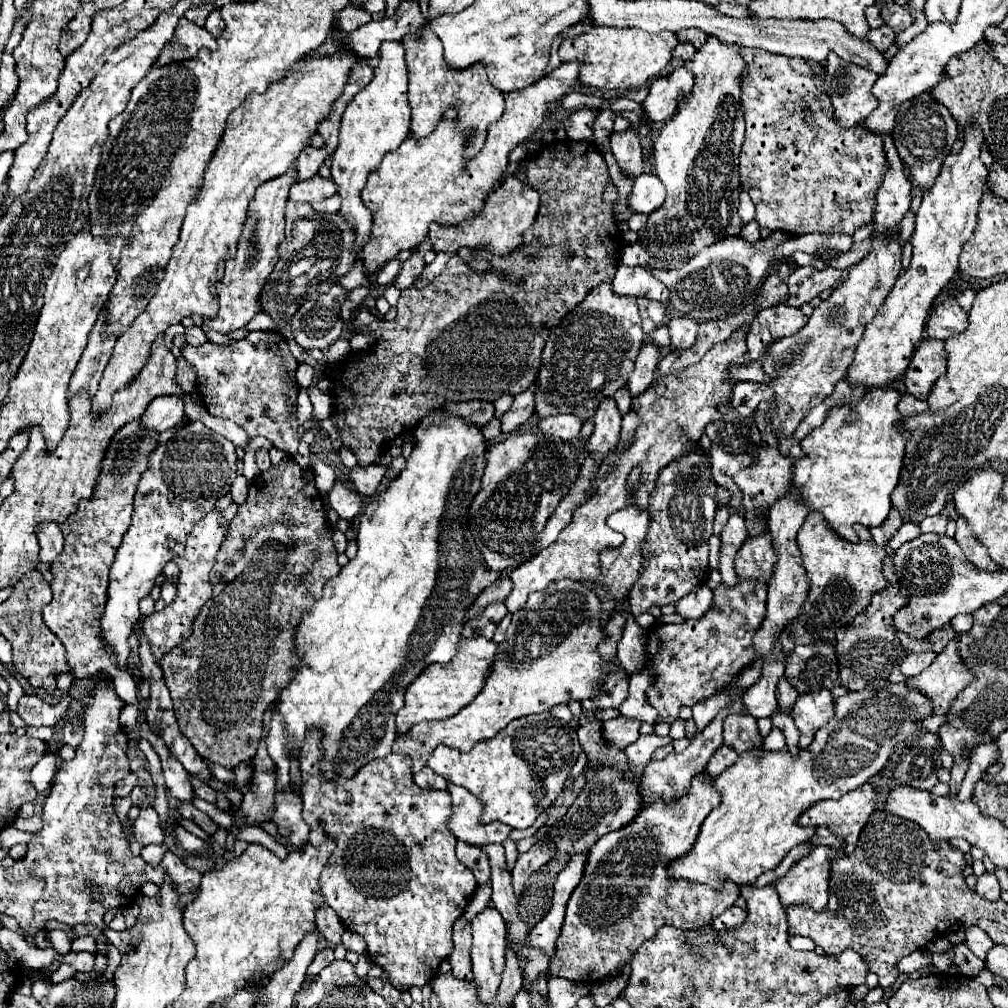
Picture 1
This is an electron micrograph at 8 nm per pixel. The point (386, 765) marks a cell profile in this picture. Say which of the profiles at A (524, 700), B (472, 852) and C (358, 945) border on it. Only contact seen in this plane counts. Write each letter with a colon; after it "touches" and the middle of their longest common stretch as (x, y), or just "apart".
A: touches (407, 757)
B: touches (464, 864)
C: touches (360, 936)

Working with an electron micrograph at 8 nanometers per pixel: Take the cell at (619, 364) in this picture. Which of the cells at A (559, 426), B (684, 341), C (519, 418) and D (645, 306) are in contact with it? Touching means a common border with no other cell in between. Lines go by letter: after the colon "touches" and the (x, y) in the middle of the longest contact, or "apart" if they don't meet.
A: touches (564, 413)
B: apart
C: touches (534, 398)
D: touches (640, 317)

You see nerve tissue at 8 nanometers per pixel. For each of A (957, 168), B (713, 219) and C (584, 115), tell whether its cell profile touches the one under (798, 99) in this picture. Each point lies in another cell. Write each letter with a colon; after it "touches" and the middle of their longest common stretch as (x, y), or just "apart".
A: apart
B: touches (742, 116)
C: apart

